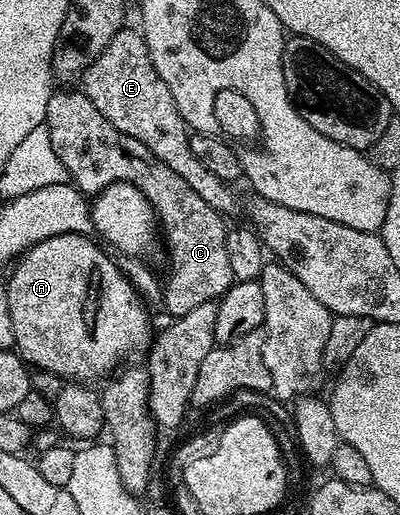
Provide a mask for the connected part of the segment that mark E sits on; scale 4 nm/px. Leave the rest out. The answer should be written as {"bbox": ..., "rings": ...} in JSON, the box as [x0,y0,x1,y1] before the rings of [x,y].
{"bbox":[80,27,238,215],"rings":[[[123,27],[118,30],[108,47],[104,47],[100,56],[82,72],[80,89],[92,103],[92,107],[96,107],[96,111],[100,111],[100,115],[104,115],[104,119],[108,119],[112,127],[116,127],[116,131],[132,135],[136,143],[144,143],[144,147],[148,147],[148,151],[152,151],[152,155],[156,155],[160,163],[172,167],[172,171],[176,171],[176,175],[180,175],[180,179],[184,179],[188,187],[192,187],[192,191],[196,191],[196,195],[200,195],[200,199],[208,203],[208,207],[223,215],[237,211],[238,197],[230,190],[233,189],[231,182],[212,175],[212,171],[208,171],[208,167],[204,167],[204,163],[200,163],[200,159],[192,155],[187,123],[176,107],[176,99],[172,99],[172,91],[168,91],[168,83],[160,79],[160,75],[156,75],[156,67],[152,67],[152,55],[148,55],[146,40],[137,28]]]}

